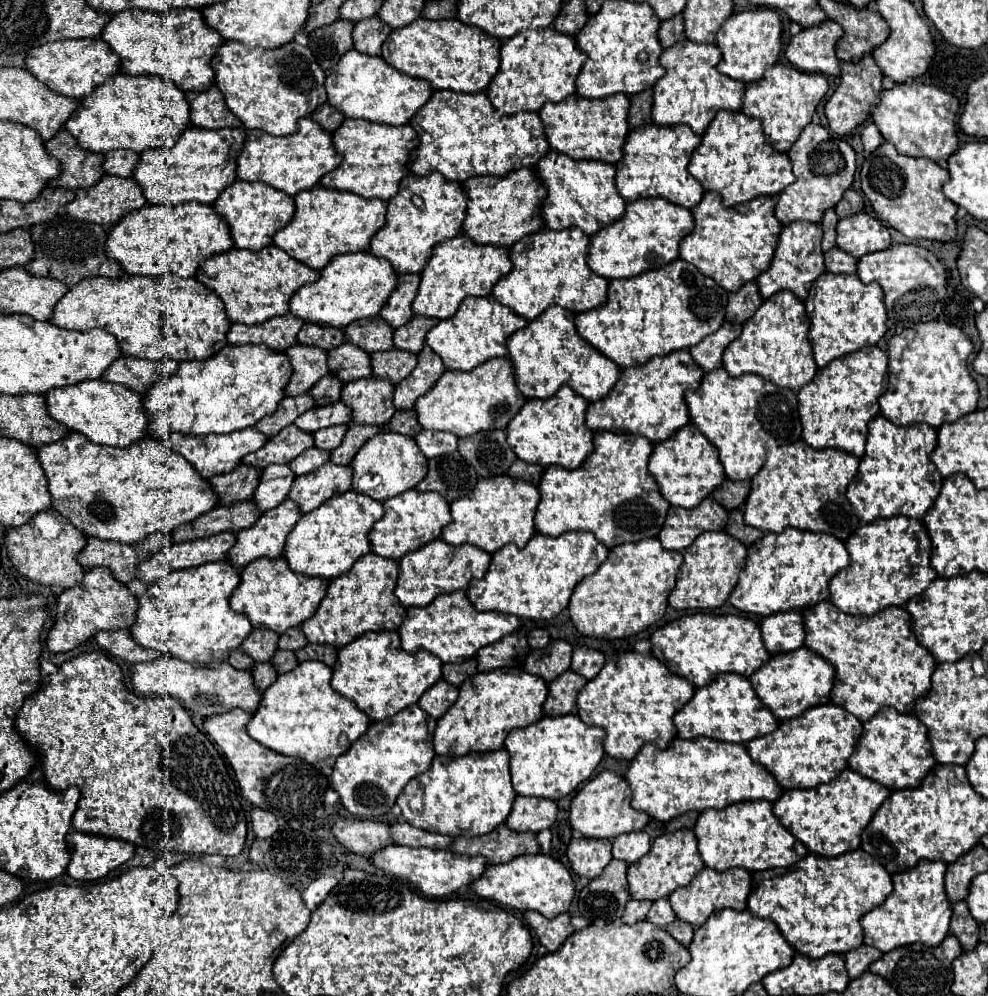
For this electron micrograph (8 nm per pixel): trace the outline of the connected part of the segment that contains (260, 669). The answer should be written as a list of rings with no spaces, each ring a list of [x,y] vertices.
[[[255,663],[255,667],[251,669],[251,675],[259,691],[265,691],[277,679],[277,671],[273,669],[271,663]]]

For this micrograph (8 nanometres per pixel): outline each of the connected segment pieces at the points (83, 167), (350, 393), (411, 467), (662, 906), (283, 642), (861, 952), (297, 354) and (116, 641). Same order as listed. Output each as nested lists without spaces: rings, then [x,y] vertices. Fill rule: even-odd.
[[[63,129],[53,139],[45,141],[45,149],[61,163],[61,175],[49,181],[51,187],[87,189],[103,177],[103,155],[81,149],[75,139]]]
[[[357,379],[343,385],[341,401],[351,409],[351,423],[383,427],[395,413],[395,387],[381,379]]]
[[[381,431],[369,439],[351,459],[349,467],[353,471],[352,489],[377,501],[385,501],[407,489],[413,489],[427,475],[427,459],[419,451],[415,439],[393,431]]]
[[[667,899],[653,901],[653,907],[647,913],[647,921],[653,923],[653,925],[657,925],[657,927],[661,927],[661,929],[665,929],[669,923],[673,923],[675,921],[675,913],[673,913],[669,901]]]
[[[293,627],[293,629],[287,629],[281,637],[279,637],[279,649],[289,649],[289,651],[297,651],[301,647],[307,645],[307,639],[301,631],[301,627]]]
[[[861,945],[849,953],[845,953],[845,967],[847,967],[847,973],[851,979],[859,977],[861,973],[867,971],[869,963],[877,961],[883,953],[877,951],[875,947],[869,947],[869,945]]]
[[[293,345],[285,351],[285,355],[289,355],[293,367],[293,375],[285,387],[285,395],[303,395],[313,387],[313,383],[327,375],[327,353],[323,353],[323,349]]]
[[[117,629],[117,631],[97,631],[93,635],[93,639],[97,641],[97,645],[101,649],[105,649],[107,653],[111,653],[115,659],[121,661],[129,661],[129,663],[141,663],[141,661],[153,661],[155,657],[159,657],[159,653],[155,653],[153,649],[145,649],[141,645],[137,645],[127,629]]]

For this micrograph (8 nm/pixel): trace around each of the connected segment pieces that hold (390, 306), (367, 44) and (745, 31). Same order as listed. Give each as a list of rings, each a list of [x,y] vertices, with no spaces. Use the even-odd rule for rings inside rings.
[[[399,275],[397,277],[397,287],[389,297],[389,303],[381,309],[381,317],[383,321],[387,321],[387,325],[391,325],[393,329],[397,329],[399,325],[407,323],[413,313],[411,313],[411,303],[417,295],[417,285],[419,285],[419,275]]]
[[[377,17],[363,19],[363,21],[355,23],[355,27],[353,27],[355,49],[365,53],[365,55],[379,55],[381,45],[383,45],[383,41],[387,39],[387,35],[391,31],[393,29],[387,23],[383,23],[381,19],[377,19]]]
[[[757,9],[757,11],[743,11],[731,15],[723,27],[717,31],[715,39],[717,47],[721,49],[723,57],[717,69],[731,79],[751,83],[759,81],[767,67],[771,67],[781,51],[781,17],[771,9]]]

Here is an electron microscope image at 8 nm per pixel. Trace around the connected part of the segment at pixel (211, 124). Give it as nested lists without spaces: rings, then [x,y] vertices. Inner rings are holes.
[[[215,85],[201,93],[195,91],[185,93],[185,99],[189,103],[191,125],[205,129],[221,129],[221,127],[243,129],[243,123],[235,119],[235,115],[231,115],[231,111],[225,107],[223,93]]]

